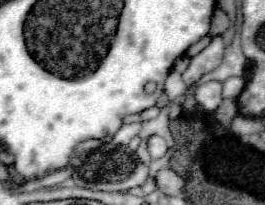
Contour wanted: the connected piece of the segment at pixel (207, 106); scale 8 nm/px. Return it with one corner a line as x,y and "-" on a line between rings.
207,81
201,83
195,91
195,99
197,103
205,109
205,111
215,111
221,103
221,83
219,81

